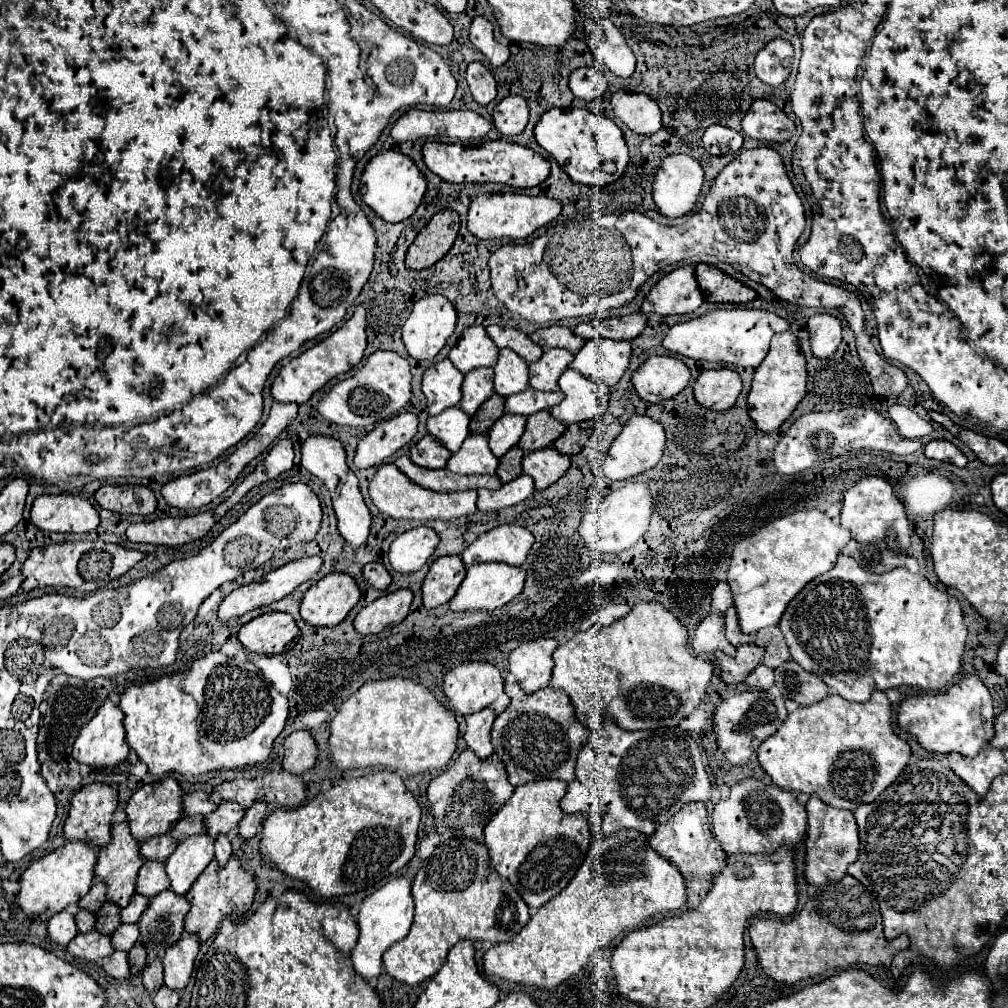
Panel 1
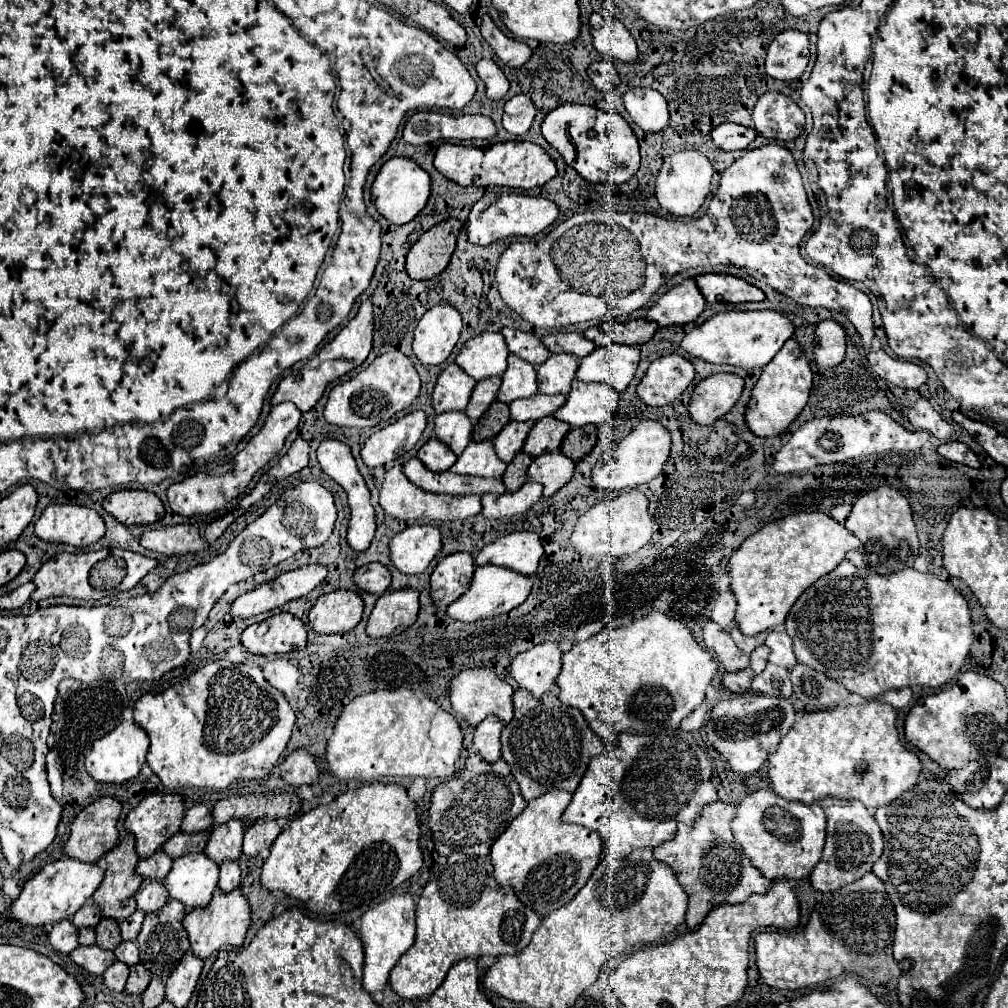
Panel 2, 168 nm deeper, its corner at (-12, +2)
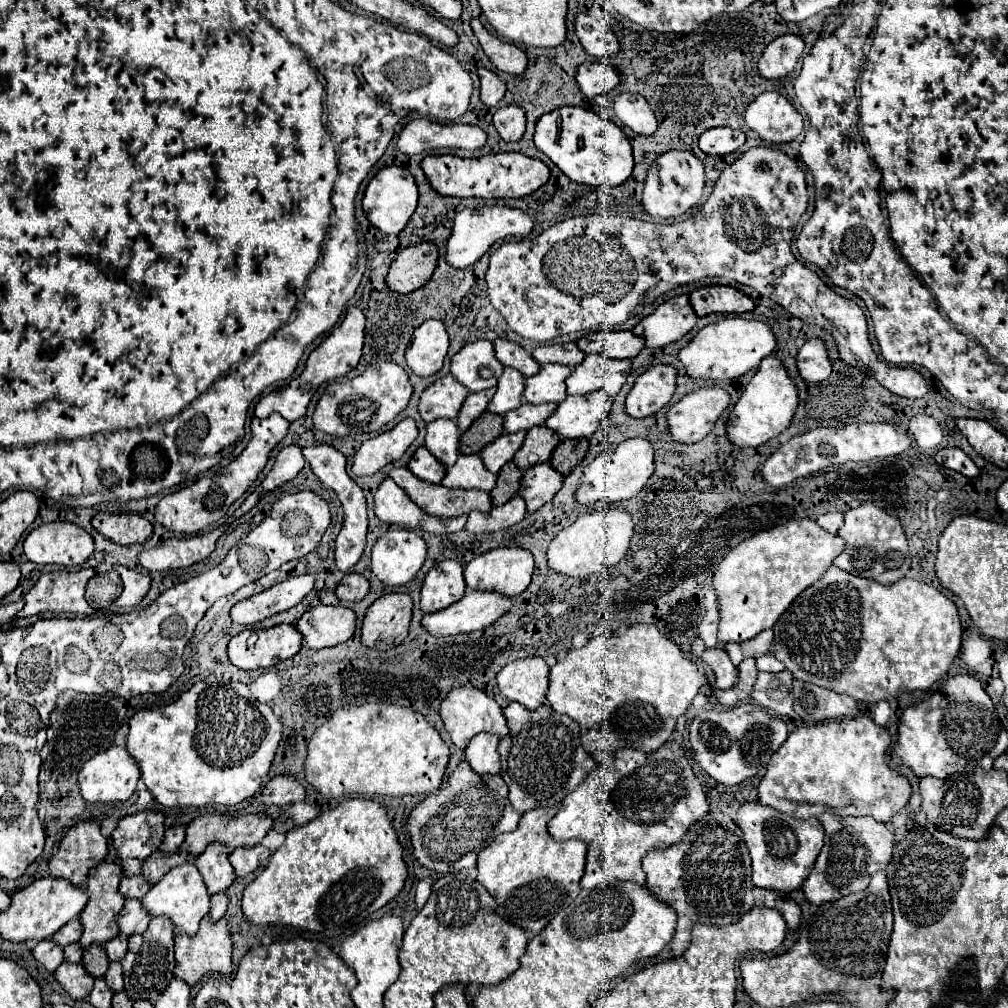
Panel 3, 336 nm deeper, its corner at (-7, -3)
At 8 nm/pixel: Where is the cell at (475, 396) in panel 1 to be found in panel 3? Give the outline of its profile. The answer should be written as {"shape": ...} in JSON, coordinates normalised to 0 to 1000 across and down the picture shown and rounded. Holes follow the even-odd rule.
{"shape":[[[490,386],[464,392],[462,398],[460,398],[460,402],[458,402],[458,406],[456,406],[456,410],[454,410],[452,422],[454,422],[458,428],[462,428],[462,426],[468,422],[468,418],[474,416],[474,414],[482,408],[482,402],[486,400],[488,392],[490,392]]]}

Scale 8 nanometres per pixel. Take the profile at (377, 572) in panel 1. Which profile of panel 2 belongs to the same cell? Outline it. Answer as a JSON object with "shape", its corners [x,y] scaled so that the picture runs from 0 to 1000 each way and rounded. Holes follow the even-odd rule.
{"shape":[[[368,558],[352,567],[352,579],[368,589],[382,589],[388,579],[388,567],[378,558]]]}

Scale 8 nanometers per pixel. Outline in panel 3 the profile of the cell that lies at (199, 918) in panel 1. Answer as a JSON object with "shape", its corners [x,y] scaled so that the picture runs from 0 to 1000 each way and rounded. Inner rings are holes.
{"shape":[[[206,910],[198,914],[198,922],[192,930],[187,928],[175,928],[173,932],[173,945],[175,945],[175,959],[173,959],[173,969],[181,971],[188,979],[192,979],[198,971],[206,967],[220,967],[226,969],[230,965],[230,932],[226,924],[224,912],[218,912],[216,916],[208,916]]]}

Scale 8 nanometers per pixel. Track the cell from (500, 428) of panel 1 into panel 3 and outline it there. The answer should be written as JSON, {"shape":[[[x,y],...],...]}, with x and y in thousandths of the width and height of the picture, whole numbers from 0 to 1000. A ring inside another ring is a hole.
{"shape":[[[514,428],[514,430],[510,430],[510,432],[504,432],[504,430],[502,430],[502,432],[496,432],[492,438],[488,438],[488,439],[476,449],[482,465],[488,467],[488,469],[494,469],[494,467],[498,465],[498,461],[502,461],[504,457],[508,457],[510,449],[516,445],[516,441],[518,441],[518,438],[520,438],[520,432],[522,432],[520,428]]]}

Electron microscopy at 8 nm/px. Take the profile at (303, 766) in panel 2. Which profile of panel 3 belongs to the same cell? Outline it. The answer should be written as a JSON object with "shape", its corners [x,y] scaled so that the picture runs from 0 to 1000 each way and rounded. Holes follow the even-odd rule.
{"shape":[[[278,769],[278,771],[270,771],[264,781],[258,787],[258,795],[262,799],[290,799],[294,795],[300,795],[304,791],[302,781],[286,769]]]}

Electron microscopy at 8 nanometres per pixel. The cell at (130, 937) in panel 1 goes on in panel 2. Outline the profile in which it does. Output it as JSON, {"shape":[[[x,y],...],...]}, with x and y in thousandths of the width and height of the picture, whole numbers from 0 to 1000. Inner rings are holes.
{"shape":[[[124,933],[120,935],[116,940],[114,940],[114,950],[132,958],[138,954],[138,948],[136,948],[136,935],[134,933]]]}

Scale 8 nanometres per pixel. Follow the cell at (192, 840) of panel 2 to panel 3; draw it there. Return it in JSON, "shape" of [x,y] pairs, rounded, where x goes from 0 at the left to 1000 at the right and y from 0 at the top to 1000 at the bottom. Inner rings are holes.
{"shape":[[[151,846],[143,858],[141,858],[141,868],[149,878],[155,878],[167,864],[171,864],[177,858],[183,858],[185,854],[190,854],[187,846]]]}

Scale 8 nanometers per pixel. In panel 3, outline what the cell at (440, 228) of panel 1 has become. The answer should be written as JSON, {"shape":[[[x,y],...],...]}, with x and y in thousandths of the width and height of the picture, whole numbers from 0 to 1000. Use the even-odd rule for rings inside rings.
{"shape":[[[417,241],[403,245],[387,263],[383,283],[395,293],[417,287],[431,271],[435,259],[435,247],[431,241]]]}

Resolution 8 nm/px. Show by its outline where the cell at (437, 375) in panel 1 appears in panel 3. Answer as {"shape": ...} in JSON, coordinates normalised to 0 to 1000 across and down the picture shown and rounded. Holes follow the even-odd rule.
{"shape":[[[442,372],[442,374],[431,378],[419,390],[417,400],[415,400],[417,414],[423,420],[437,416],[437,414],[452,418],[452,412],[462,394],[464,394],[464,386],[458,380],[454,380],[448,372]]]}

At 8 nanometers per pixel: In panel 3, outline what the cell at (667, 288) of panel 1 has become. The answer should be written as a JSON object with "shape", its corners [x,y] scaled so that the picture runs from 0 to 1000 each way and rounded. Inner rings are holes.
{"shape":[[[681,293],[663,297],[647,313],[639,314],[629,326],[629,332],[641,336],[643,344],[659,344],[679,334],[690,322],[690,311]]]}

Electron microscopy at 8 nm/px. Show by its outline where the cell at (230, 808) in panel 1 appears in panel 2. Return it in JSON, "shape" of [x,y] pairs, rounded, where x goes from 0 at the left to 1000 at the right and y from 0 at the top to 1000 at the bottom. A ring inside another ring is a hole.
{"shape":[[[227,813],[225,817],[213,819],[209,823],[207,837],[203,839],[203,847],[217,857],[221,853],[235,853],[239,849],[239,837],[243,829],[241,813]]]}

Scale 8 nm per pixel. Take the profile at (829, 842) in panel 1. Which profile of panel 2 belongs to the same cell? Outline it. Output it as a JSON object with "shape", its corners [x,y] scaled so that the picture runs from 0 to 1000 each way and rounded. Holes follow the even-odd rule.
{"shape":[[[818,792],[813,796],[813,800],[820,810],[820,835],[816,841],[816,849],[807,861],[803,873],[805,879],[813,885],[826,885],[864,863],[866,855],[876,845],[876,827],[864,806],[854,796]]]}

